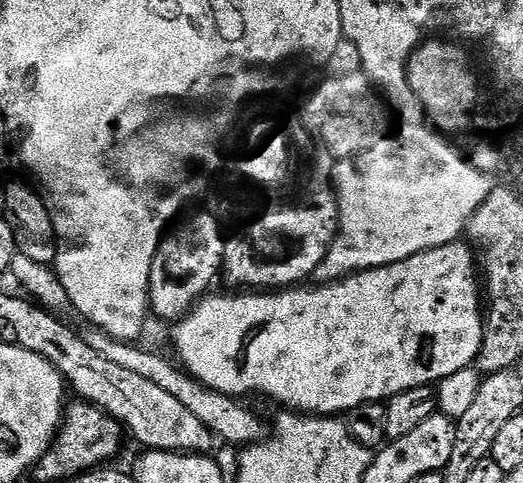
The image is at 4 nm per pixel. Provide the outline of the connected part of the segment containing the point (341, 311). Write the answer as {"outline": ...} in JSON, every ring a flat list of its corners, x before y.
{"outline":[[461,239,446,243,442,247,428,249,425,253,419,253,410,259,390,263,381,269,367,269,339,281,317,284,315,286,317,289,289,287,279,291,213,292,211,295,201,297,186,316,175,322,173,329,176,330,172,333,172,341,176,344,175,356,185,373,189,373,194,380,202,382,206,387,225,393,227,397,248,399,251,393,257,393,260,397,269,397,270,400,277,401,280,407,288,411,305,415,344,415,349,409,362,403,375,401,384,403,402,391,410,391,423,385,435,386,436,381,447,382,448,377,454,375,454,371,469,368,479,358,480,348,484,343,486,317,482,312,482,285,481,282,480,285,476,282,476,273,478,277,477,254,467,240]]}

